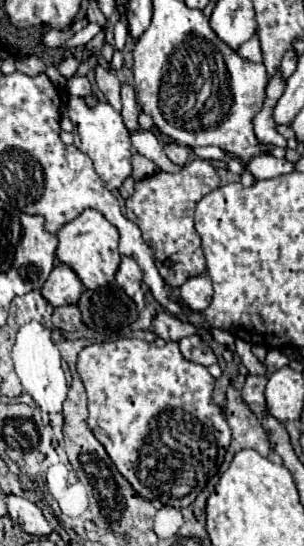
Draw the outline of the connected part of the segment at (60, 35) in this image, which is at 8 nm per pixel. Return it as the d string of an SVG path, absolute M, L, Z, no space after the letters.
M80 19L80 21L76 21L70 29L66 29L66 31L48 31L48 33L44 33L44 37L42 37L44 47L48 47L48 49L64 47L64 43L66 43L76 31L80 31L82 27L86 27L86 23L88 23L88 19Z

